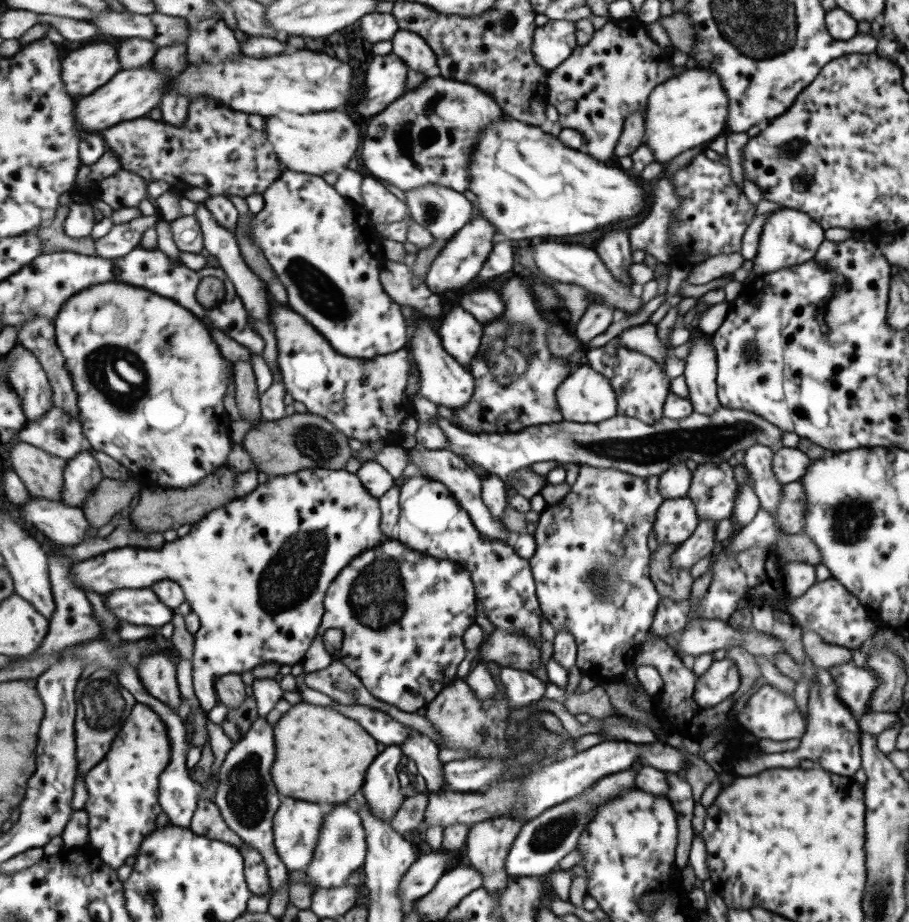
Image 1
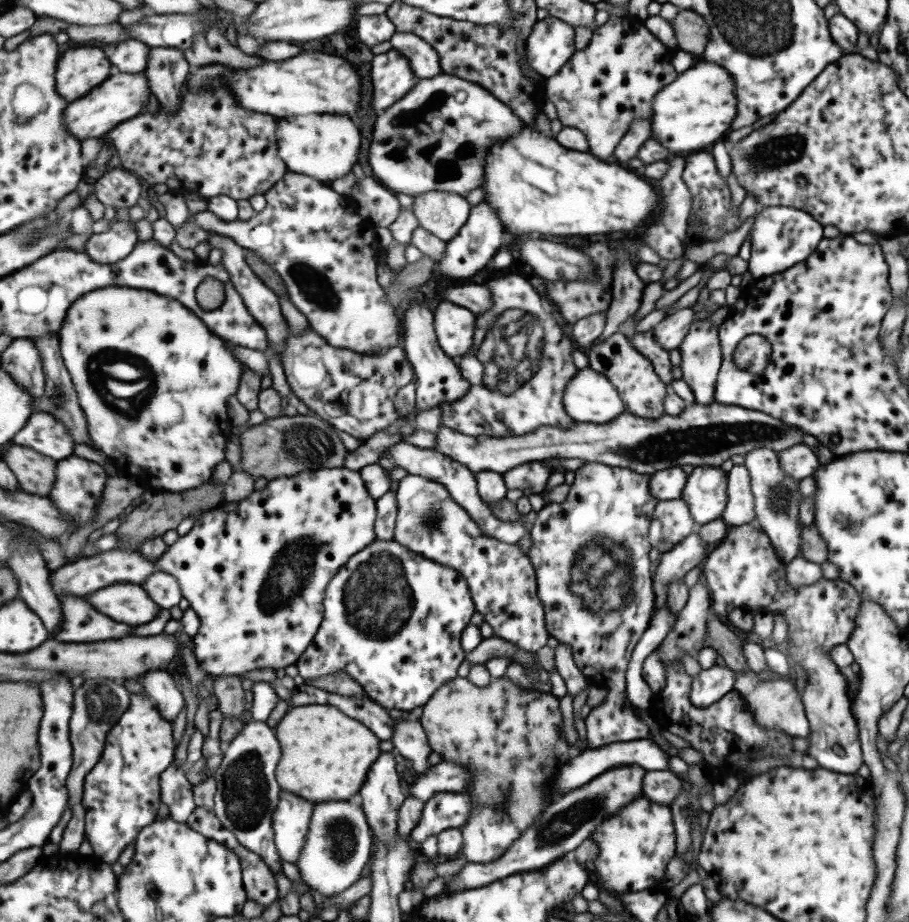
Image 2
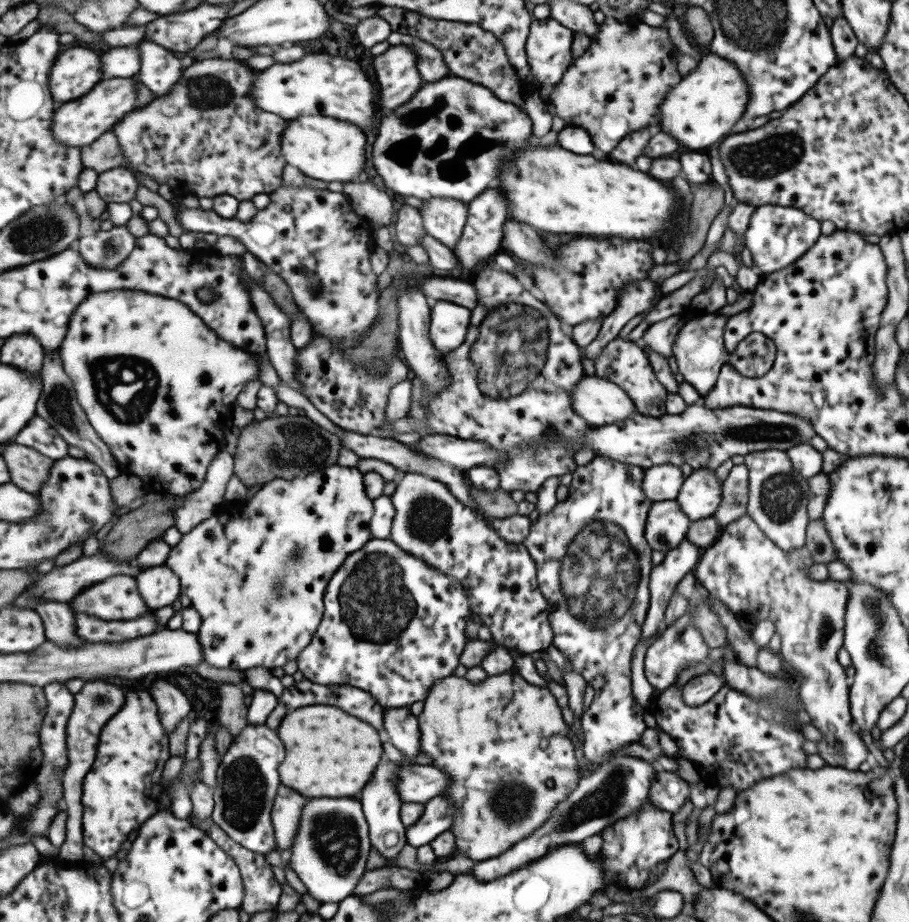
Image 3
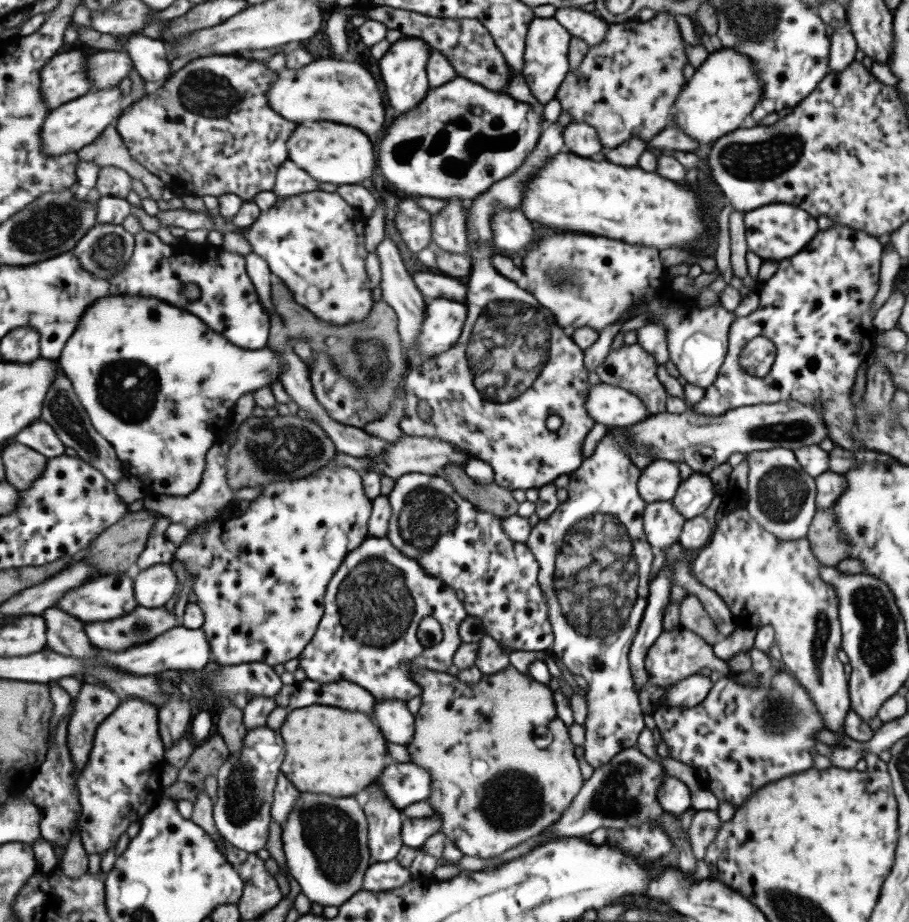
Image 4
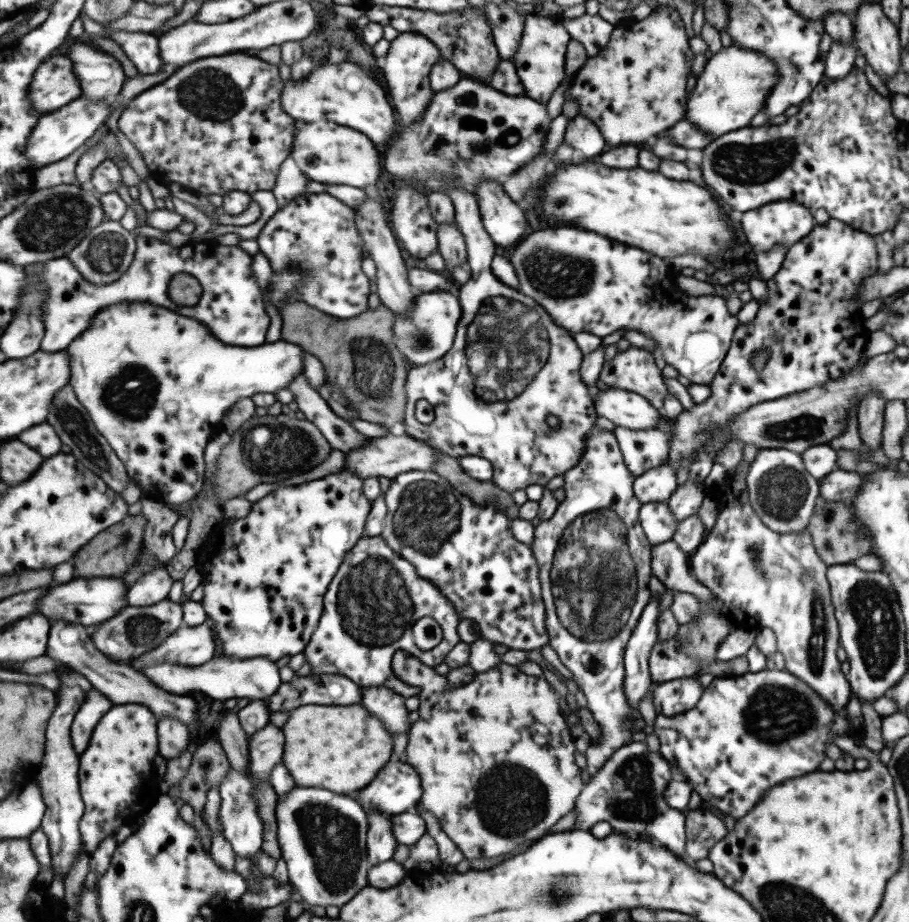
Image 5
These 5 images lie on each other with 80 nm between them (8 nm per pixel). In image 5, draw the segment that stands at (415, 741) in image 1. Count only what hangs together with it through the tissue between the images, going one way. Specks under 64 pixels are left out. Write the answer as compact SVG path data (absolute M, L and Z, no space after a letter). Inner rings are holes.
M385 686L363 688L363 704L371 708L371 712L387 724L387 728L391 728L393 738L398 734L408 736L413 726L409 722L411 712L405 708L405 699Z

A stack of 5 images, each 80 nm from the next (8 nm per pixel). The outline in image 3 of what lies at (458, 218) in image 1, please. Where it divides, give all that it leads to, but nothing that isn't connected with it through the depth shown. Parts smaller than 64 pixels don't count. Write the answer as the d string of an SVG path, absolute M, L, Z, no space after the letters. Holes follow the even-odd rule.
M438 196L425 201L427 204L421 208L421 224L425 235L431 236L449 249L455 249L467 218L466 203Z

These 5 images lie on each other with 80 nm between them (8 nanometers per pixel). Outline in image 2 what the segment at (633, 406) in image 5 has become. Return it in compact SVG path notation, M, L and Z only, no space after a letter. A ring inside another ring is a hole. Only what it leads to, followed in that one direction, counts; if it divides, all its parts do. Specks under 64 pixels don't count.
M588 366L569 380L562 396L565 412L574 422L605 423L624 412L615 387Z

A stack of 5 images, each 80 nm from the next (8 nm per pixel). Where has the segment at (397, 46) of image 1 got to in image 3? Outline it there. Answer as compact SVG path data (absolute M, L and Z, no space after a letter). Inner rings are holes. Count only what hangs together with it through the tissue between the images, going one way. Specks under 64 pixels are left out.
M393 31L387 41L393 46L405 44L416 48L419 74L424 82L435 82L450 74L439 50L418 37Z

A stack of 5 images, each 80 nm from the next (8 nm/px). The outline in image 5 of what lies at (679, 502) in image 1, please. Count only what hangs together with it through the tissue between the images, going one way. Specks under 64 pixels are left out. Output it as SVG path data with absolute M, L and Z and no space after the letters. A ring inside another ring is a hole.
M665 502L641 504L638 510L638 521L650 545L671 541L672 532L678 523Z

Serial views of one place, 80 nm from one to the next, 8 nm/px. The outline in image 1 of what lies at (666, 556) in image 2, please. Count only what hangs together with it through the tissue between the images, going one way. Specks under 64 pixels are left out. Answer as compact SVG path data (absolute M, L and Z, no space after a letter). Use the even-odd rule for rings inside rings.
M701 520L689 538L682 540L670 554L670 563L674 568L689 569L697 560L712 553L715 520Z

